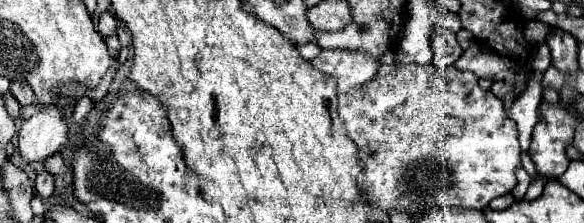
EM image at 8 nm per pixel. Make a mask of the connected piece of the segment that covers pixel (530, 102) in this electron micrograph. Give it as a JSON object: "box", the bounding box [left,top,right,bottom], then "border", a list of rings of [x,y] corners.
{"box":[507,73,543,151],"border":[[[533,73],[531,79],[529,79],[529,87],[527,91],[517,97],[509,111],[507,111],[507,117],[511,121],[515,121],[517,125],[517,133],[519,133],[519,143],[521,147],[527,151],[529,149],[529,143],[531,143],[531,133],[533,133],[533,127],[537,125],[537,107],[543,99],[543,93],[541,93],[541,77],[543,73]]]}

